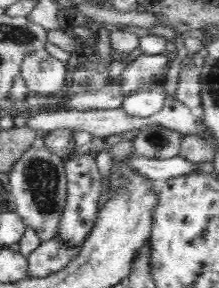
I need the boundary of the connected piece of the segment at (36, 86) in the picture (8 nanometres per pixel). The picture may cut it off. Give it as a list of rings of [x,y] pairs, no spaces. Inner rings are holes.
[[[46,50],[36,51],[35,54],[28,55],[24,59],[23,65],[20,67],[21,79],[25,80],[25,84],[29,89],[29,93],[48,96],[55,94],[65,86],[67,69],[57,57],[52,57]]]

